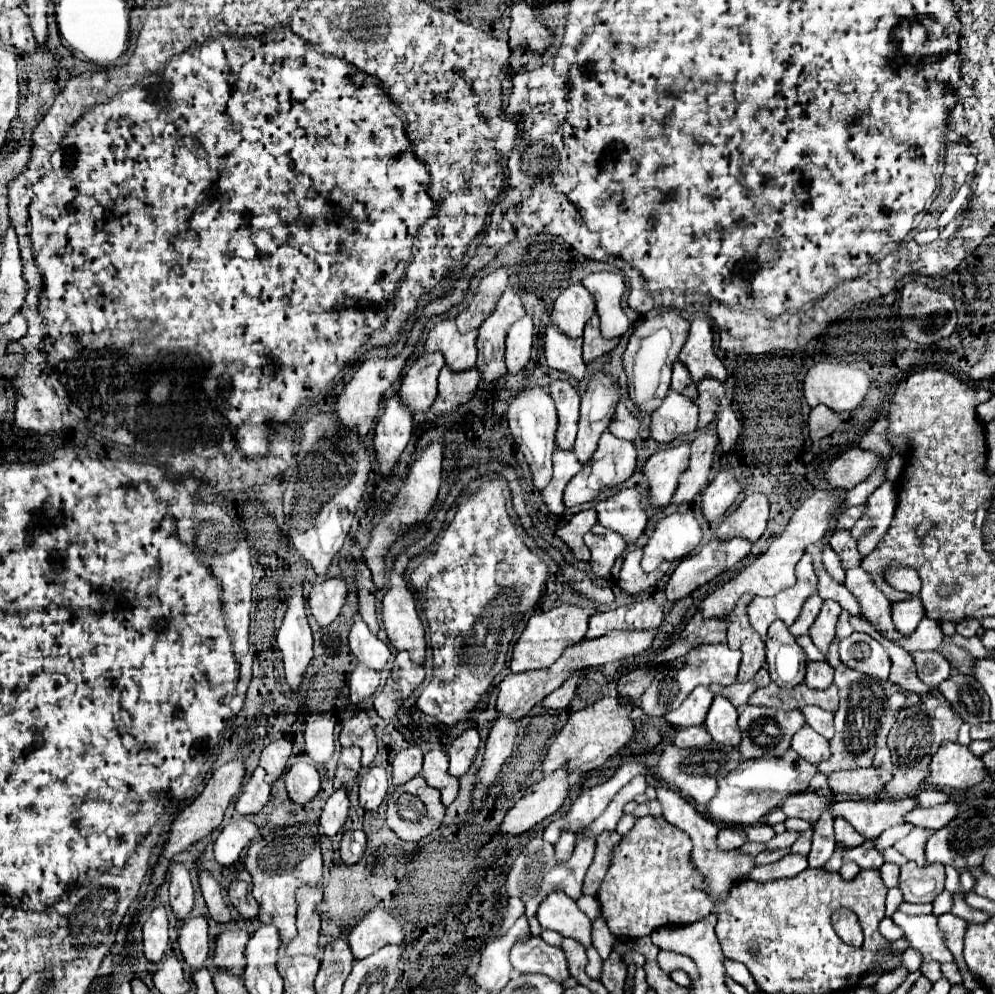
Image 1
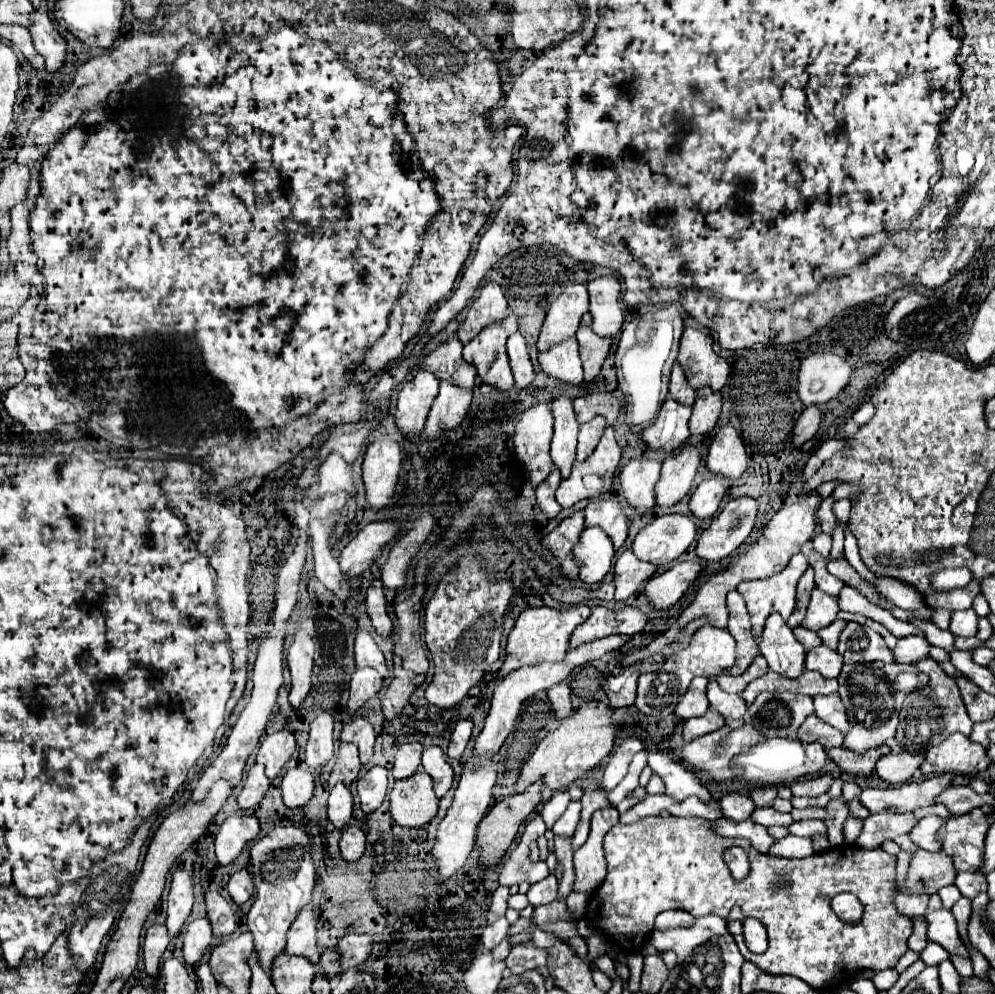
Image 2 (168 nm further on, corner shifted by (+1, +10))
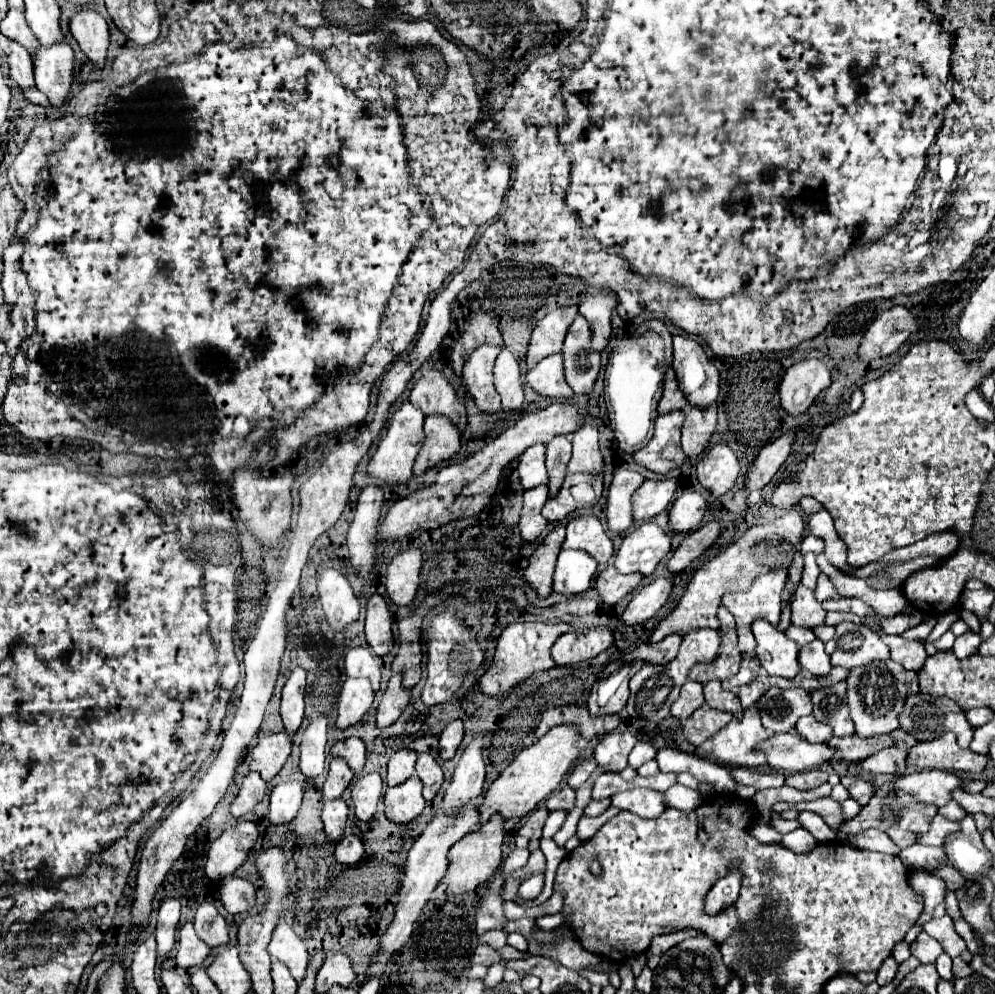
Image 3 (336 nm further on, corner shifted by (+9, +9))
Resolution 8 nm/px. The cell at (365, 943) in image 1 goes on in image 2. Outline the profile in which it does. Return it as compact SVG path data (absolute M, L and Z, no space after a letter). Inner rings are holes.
M346 935L338 941L336 951L342 959L342 971L348 971L350 967L362 967L370 955L370 935Z

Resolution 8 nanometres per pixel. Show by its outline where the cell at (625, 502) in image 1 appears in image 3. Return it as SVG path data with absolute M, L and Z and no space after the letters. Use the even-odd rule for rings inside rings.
M576 516L566 526L566 540L562 548L582 548L590 552L600 564L606 564L614 554L614 544L596 516Z

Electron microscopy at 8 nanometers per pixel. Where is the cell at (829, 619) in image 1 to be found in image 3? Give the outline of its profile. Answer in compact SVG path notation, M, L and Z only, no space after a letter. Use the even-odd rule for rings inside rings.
M800 584L796 588L794 602L792 602L792 624L804 626L804 628L814 628L814 626L824 624L824 618L826 618L826 610L816 600L814 592Z

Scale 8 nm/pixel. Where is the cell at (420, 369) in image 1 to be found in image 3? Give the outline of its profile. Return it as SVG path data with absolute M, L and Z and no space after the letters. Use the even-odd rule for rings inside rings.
M406 400L402 406L396 408L396 412L392 414L390 426L386 436L380 440L376 454L372 456L370 464L368 464L368 474L376 476L380 482L406 482L412 476L412 466L414 466L414 458L418 454L418 448L422 446L422 424L424 424L424 412L420 408L416 408L410 400Z

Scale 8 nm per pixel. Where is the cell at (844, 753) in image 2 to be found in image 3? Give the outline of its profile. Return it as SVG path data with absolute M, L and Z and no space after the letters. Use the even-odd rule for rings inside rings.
M846 736L846 738L832 738L830 748L836 748L840 758L844 762L862 762L864 758L880 752L882 748L892 746L892 738L890 736L878 736L878 738L870 738L870 740L858 740L856 736Z

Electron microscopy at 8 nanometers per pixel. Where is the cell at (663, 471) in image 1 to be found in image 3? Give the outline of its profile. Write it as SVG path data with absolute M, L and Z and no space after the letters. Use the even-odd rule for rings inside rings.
M618 468L608 490L608 528L612 532L624 532L634 524L632 516L632 494L642 486L644 476L634 470Z

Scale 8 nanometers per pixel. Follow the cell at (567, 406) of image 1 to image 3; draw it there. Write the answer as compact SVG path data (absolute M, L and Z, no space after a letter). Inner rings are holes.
M554 436L546 444L546 468L550 476L550 482L548 482L550 496L556 496L556 492L560 490L566 478L566 464L570 460L570 452L572 452L572 444L568 436Z

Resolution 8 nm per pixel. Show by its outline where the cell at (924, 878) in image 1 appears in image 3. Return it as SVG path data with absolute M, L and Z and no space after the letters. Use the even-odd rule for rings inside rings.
M942 864L938 868L930 868L928 872L938 876L938 878L942 878L946 882L946 890L958 890L964 884L964 878L960 876L960 872L950 864Z

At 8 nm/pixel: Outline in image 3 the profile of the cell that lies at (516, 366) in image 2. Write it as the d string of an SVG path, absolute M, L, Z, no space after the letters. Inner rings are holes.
M502 348L502 352L496 358L494 386L498 388L498 392L502 396L502 410L520 410L522 408L524 392L522 392L520 364L508 348Z

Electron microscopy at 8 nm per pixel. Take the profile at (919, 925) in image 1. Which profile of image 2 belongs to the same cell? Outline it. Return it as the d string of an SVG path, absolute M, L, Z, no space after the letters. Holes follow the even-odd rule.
M940 909L934 913L926 915L928 919L928 939L934 943L940 943L950 955L968 955L958 929L956 929L956 919L948 909Z

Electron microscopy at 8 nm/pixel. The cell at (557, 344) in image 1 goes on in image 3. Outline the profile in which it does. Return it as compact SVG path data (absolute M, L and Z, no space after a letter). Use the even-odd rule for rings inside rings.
M552 354L540 360L532 370L526 372L526 382L542 396L550 398L572 398L574 392L564 378L562 354Z

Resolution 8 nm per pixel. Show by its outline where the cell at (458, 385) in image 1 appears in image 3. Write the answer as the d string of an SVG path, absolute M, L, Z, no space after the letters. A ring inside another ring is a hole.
M442 414L426 416L424 434L426 438L416 456L414 474L422 474L426 468L432 468L442 460L452 458L460 450L460 432L456 424Z

